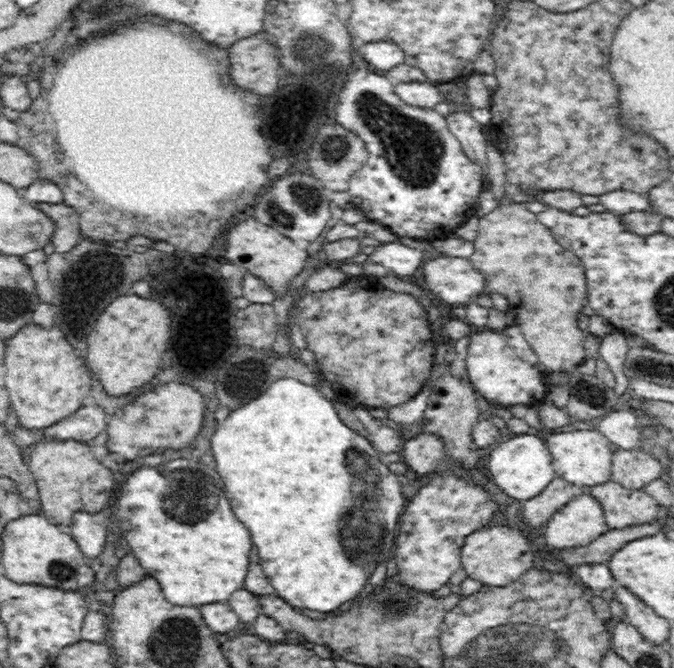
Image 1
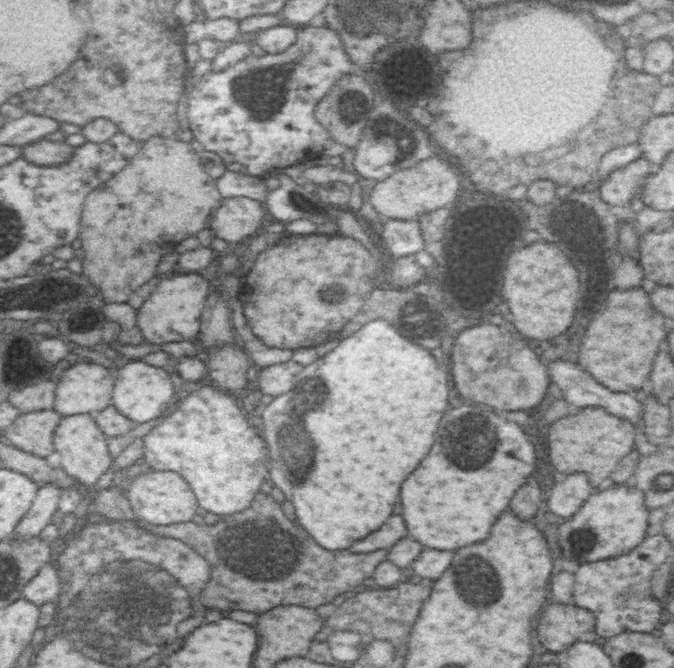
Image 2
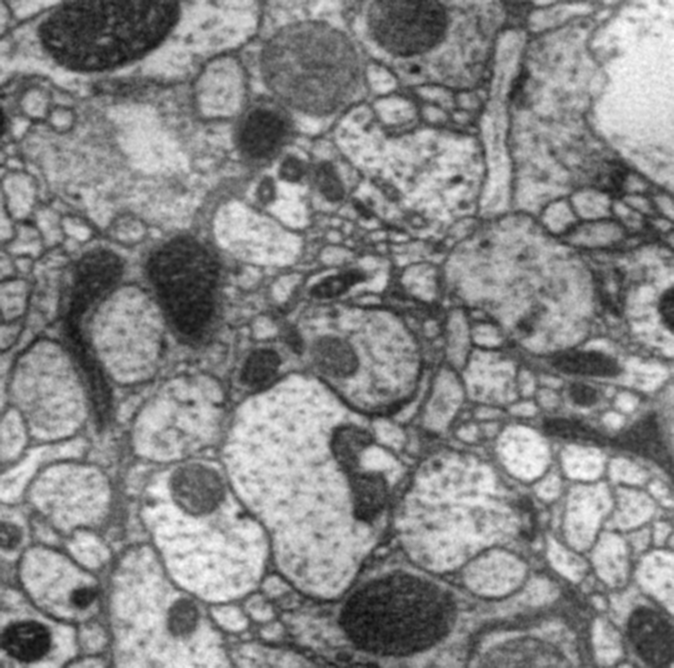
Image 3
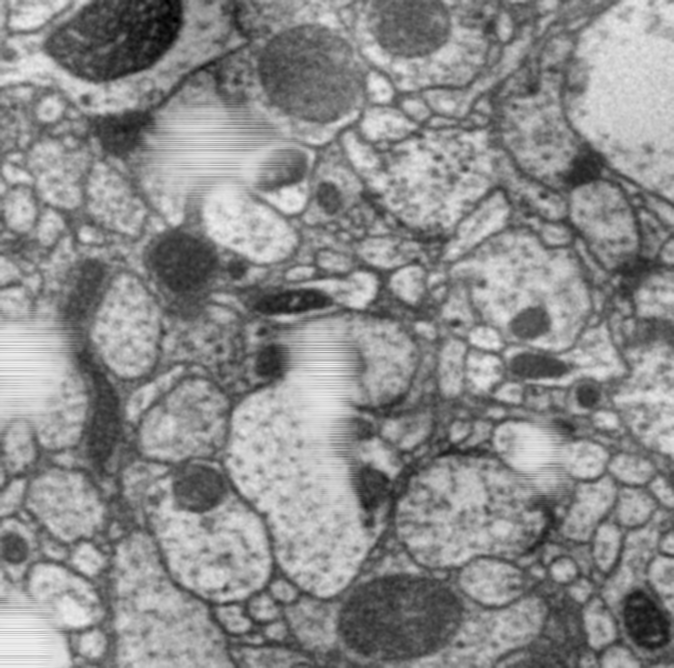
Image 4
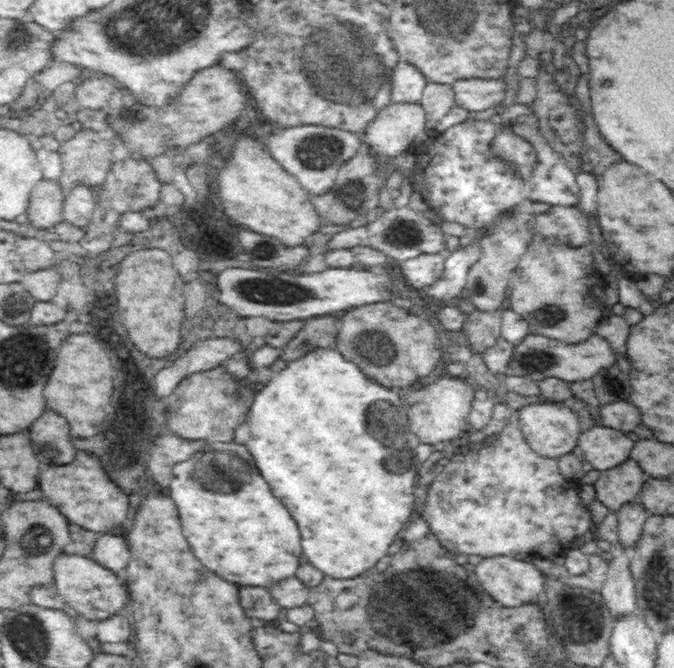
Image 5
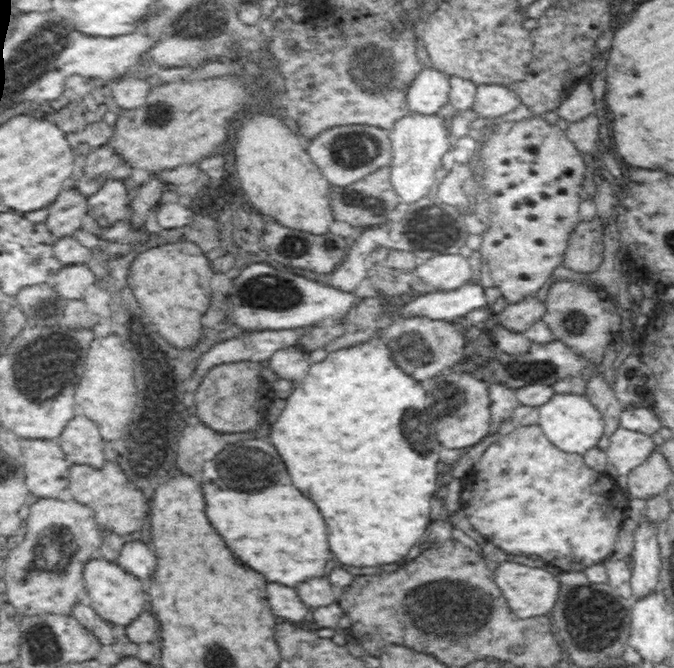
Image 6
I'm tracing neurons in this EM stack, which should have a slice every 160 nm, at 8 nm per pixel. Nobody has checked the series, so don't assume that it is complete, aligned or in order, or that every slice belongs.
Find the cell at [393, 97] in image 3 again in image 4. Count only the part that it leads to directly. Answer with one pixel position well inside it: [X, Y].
[378, 122]

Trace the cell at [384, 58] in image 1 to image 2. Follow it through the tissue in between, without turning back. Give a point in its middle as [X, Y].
[298, 11]

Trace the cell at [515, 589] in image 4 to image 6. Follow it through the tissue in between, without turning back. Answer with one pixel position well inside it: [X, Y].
[530, 591]

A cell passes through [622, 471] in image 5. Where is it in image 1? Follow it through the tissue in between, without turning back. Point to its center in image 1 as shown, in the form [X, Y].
[581, 521]

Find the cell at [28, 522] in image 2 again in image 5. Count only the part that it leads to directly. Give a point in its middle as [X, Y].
[632, 515]

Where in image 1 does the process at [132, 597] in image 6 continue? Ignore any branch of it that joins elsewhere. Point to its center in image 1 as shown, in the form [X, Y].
[34, 551]

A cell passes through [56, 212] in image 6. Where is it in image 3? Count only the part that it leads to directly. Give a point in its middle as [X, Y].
[19, 189]

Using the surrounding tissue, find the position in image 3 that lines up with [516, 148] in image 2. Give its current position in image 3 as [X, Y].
[161, 197]

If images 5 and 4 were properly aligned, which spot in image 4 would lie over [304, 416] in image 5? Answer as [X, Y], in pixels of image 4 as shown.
[279, 431]

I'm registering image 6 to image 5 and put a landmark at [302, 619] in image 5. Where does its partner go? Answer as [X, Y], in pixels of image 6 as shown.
[325, 617]

